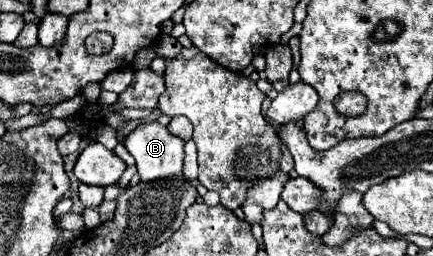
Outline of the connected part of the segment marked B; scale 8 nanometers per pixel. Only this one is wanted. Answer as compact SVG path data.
M141 122L125 136L125 148L137 160L137 172L143 182L181 174L183 140L173 136L159 122Z

